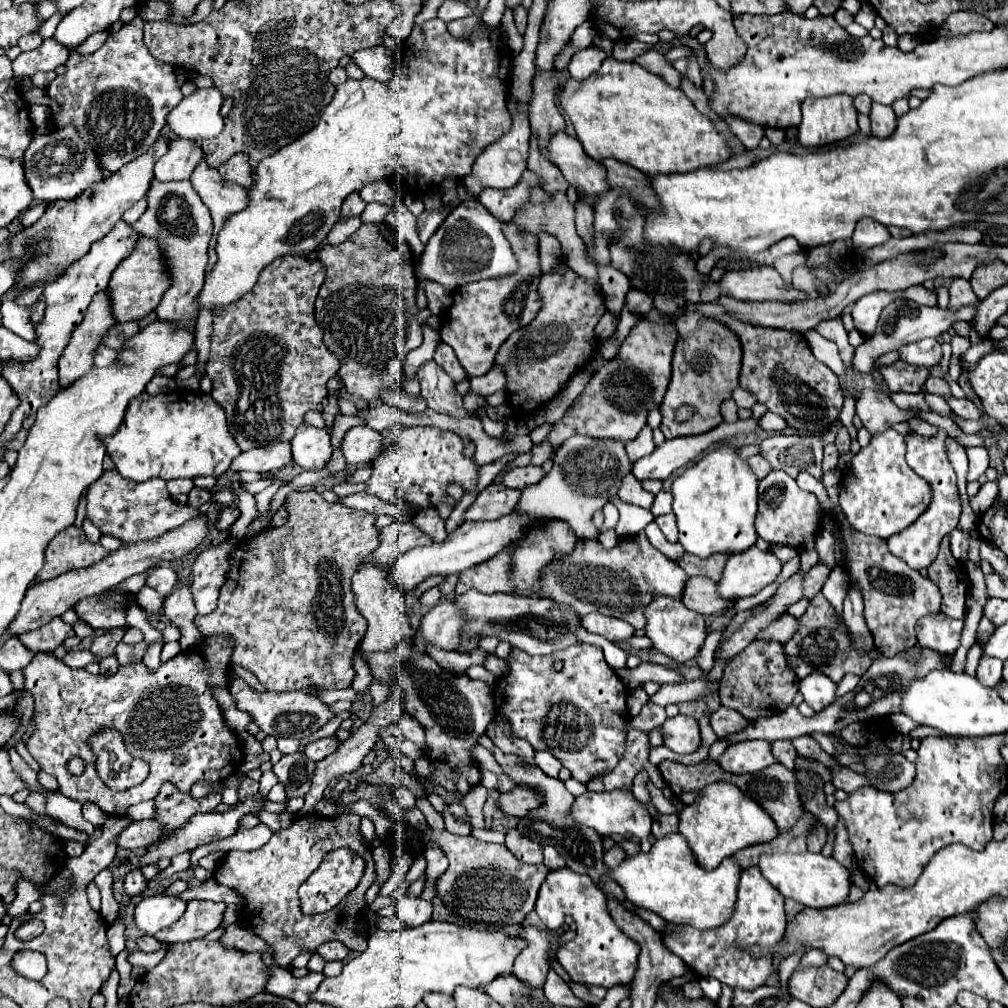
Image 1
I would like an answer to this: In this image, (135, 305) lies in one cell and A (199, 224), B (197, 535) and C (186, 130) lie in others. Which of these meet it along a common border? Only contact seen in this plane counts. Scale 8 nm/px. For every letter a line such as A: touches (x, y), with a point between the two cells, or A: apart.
A: touches (167, 264)
B: apart
C: apart

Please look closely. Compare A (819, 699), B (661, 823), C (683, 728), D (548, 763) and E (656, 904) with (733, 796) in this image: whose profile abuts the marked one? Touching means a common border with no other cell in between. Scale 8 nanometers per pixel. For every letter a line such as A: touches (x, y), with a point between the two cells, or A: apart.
A: apart
B: touches (678, 823)
C: apart
D: apart
E: touches (696, 858)

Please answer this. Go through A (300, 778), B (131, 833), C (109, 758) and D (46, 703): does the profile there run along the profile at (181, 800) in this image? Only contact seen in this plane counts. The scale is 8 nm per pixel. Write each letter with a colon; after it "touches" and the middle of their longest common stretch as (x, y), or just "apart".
A: apart
B: touches (163, 824)
C: apart
D: touches (172, 785)

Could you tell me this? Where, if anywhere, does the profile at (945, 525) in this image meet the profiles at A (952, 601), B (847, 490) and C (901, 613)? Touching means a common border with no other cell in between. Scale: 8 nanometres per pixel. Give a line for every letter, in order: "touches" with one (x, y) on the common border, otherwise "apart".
A: touches (938, 550)
B: touches (924, 479)
C: touches (899, 558)

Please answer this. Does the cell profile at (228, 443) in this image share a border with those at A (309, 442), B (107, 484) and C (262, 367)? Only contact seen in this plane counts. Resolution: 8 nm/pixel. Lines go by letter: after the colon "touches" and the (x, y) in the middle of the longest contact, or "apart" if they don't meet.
A: apart
B: touches (138, 481)
C: touches (226, 421)

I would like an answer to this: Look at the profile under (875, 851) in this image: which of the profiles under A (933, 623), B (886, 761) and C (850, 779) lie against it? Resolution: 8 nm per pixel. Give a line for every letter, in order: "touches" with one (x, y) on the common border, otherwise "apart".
A: apart
B: touches (901, 789)
C: touches (859, 789)

